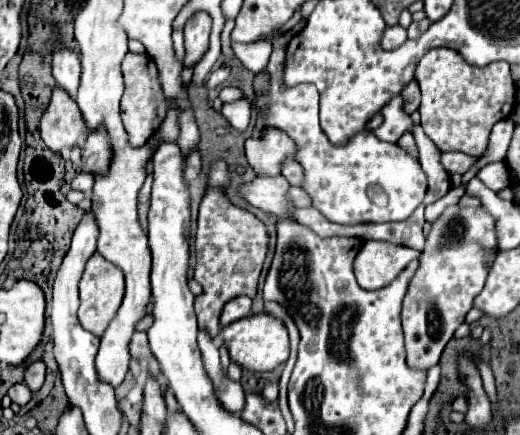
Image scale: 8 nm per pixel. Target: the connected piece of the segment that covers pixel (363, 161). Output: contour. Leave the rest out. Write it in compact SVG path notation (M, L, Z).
M287 32L273 44L269 64L263 68L263 72L269 74L269 88L255 92L253 104L257 116L263 114L265 128L279 128L295 142L295 160L303 166L305 174L301 188L309 194L313 208L317 208L329 222L351 226L407 220L407 216L423 202L427 190L421 164L399 144L381 142L369 130L357 132L347 144L331 144L319 126L317 88L313 88L313 84L299 84L291 88L283 84L285 52L291 38L293 32Z

